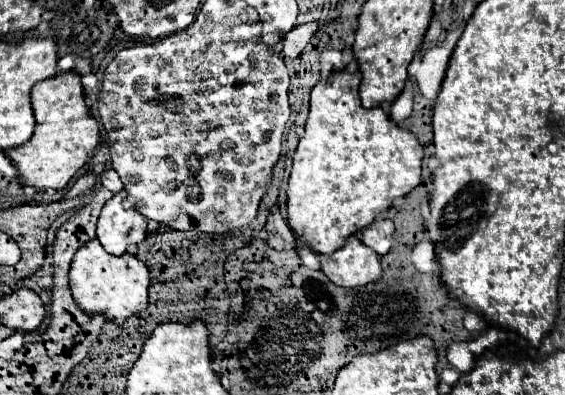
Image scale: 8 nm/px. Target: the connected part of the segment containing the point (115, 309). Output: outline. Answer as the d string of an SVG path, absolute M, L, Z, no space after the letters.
M94 239L74 253L70 265L70 289L78 309L86 315L102 315L122 327L128 317L148 307L148 285L148 267L130 253L126 253L124 257L112 257L104 251L100 241Z

